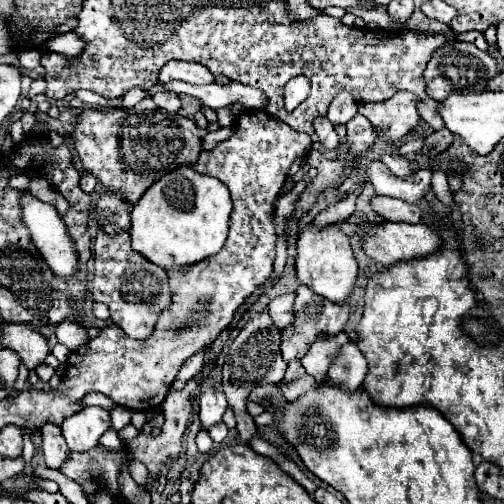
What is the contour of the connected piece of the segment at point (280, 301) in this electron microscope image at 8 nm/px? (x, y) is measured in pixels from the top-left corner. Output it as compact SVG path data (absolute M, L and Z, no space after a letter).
M286 292L286 294L276 296L276 298L268 304L270 318L274 320L274 324L276 324L280 330L286 328L286 326L290 326L290 324L294 322L294 310L292 310L294 298L296 298L296 294Z

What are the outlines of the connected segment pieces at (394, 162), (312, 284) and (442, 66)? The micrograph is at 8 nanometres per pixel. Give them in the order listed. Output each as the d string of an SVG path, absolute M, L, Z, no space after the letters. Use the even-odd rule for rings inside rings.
M386 154L386 156L382 156L382 162L390 168L392 174L396 174L396 176L400 176L400 178L406 178L406 176L410 176L410 174L416 172L416 170L410 166L410 162L408 162L406 158L402 158L402 156L390 156L390 154Z
M306 226L298 234L296 242L296 274L302 284L306 284L314 294L334 302L334 304L344 304L350 294L354 292L356 286L356 276L358 276L358 264L354 260L350 240L344 232L340 232L336 226L326 226L326 228L314 228Z
M448 42L444 44L442 48L438 48L426 70L424 70L424 82L426 82L426 92L430 98L434 100L446 100L452 92L484 92L488 88L488 82L498 76L498 64L496 64L496 58L490 54L490 52L484 52L484 50L478 50L474 44L468 44L468 42Z

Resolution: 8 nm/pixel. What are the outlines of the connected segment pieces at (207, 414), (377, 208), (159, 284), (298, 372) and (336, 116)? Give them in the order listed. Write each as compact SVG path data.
M208 388L202 392L198 406L200 406L198 418L200 418L202 430L208 430L210 426L222 422L222 416L224 416L224 410L228 404L226 404L226 396L222 390Z
M375 195L372 198L372 210L380 216L384 216L390 222L408 222L408 224L418 224L422 218L420 208L414 204L408 204L398 198L388 198L388 196Z
M98 228L94 242L96 258L96 278L92 286L94 302L104 302L110 308L110 318L120 326L130 338L144 340L150 338L156 330L156 320L164 308L172 302L168 274L164 268L144 260L140 252L130 246L130 234L118 232L116 236Z
M294 359L294 360L288 362L288 367L287 367L283 382L289 383L294 379L302 378L307 375L308 374L306 373L306 371L302 367L300 360Z
M344 90L338 92L338 96L332 100L328 110L332 110L332 124L346 124L348 120L352 120L358 114L358 104Z

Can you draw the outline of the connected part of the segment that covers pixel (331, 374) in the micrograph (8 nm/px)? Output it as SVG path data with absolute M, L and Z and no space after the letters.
M350 342L340 350L338 358L328 370L328 382L330 386L336 386L340 390L358 392L366 372L368 372L368 364L364 354L358 350L354 342Z

